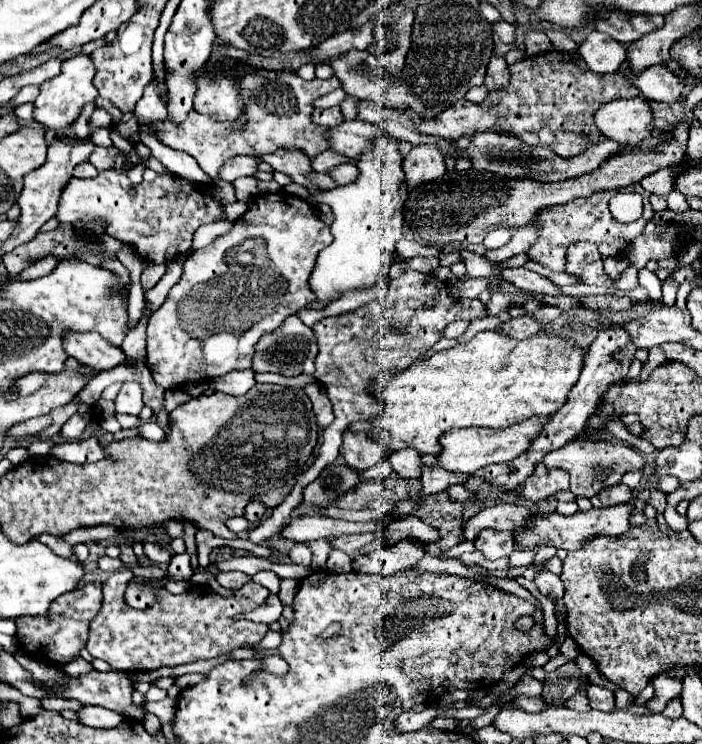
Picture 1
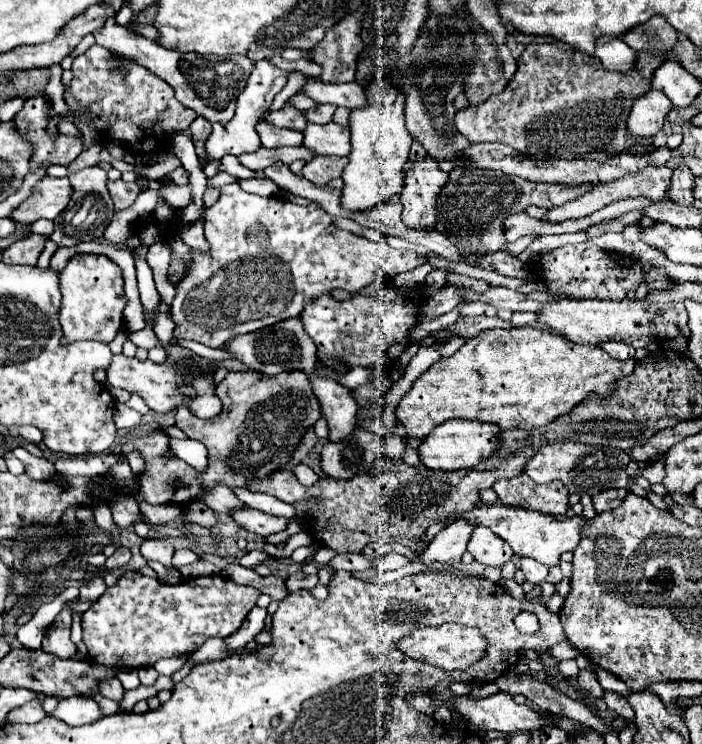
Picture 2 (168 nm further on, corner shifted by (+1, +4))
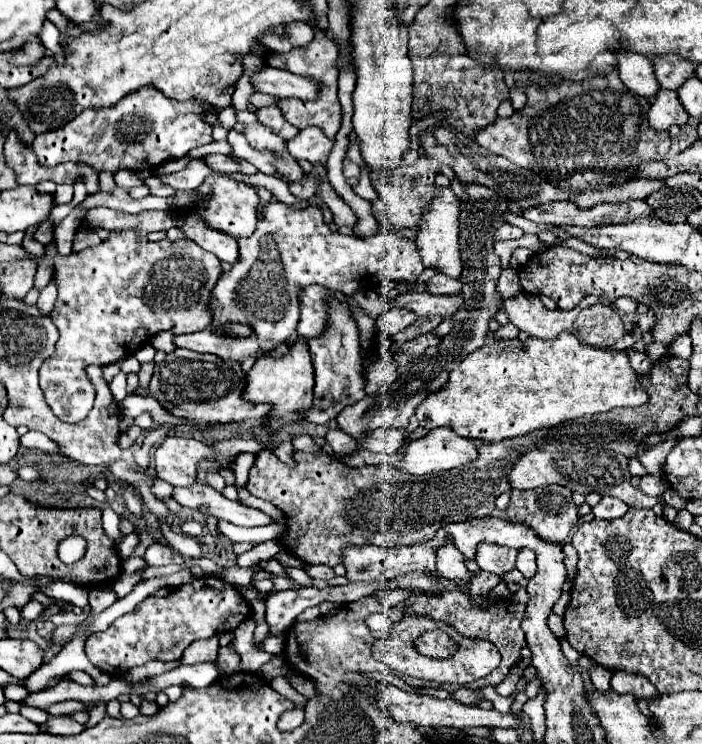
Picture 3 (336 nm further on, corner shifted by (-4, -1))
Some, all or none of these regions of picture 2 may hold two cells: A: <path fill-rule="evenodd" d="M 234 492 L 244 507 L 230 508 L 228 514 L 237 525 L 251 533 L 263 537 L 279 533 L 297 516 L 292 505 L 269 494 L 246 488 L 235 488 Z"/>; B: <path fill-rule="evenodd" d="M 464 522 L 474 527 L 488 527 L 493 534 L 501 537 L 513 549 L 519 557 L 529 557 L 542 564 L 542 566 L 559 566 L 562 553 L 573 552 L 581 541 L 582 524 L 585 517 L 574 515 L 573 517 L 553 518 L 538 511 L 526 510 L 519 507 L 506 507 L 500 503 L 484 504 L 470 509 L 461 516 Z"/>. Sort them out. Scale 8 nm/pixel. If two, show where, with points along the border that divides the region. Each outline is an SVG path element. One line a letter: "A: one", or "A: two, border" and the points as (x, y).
A: two, border (244, 506), (254, 507), (267, 513), (290, 519)
B: one

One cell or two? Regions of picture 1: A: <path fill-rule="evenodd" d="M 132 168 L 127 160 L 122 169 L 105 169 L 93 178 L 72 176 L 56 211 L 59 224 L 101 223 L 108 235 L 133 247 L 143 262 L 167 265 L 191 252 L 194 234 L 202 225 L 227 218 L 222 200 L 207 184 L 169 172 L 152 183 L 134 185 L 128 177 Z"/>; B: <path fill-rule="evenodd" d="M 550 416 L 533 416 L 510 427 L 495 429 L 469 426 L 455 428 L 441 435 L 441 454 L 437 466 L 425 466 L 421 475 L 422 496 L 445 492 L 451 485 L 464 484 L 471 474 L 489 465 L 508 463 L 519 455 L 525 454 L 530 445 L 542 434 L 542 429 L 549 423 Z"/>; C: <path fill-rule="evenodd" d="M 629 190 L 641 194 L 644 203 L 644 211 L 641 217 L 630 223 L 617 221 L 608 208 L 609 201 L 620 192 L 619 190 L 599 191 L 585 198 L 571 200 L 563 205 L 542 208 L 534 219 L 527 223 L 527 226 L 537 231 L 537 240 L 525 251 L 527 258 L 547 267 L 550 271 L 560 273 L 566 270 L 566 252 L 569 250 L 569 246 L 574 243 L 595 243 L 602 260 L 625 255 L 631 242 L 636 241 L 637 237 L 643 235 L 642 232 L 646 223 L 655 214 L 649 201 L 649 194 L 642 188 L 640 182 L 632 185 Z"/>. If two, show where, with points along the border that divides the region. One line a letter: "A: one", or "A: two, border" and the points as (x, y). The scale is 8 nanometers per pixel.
A: one
B: two, border (437, 466), (439, 465), (447, 471), (454, 473), (465, 473), (468, 476)
C: one

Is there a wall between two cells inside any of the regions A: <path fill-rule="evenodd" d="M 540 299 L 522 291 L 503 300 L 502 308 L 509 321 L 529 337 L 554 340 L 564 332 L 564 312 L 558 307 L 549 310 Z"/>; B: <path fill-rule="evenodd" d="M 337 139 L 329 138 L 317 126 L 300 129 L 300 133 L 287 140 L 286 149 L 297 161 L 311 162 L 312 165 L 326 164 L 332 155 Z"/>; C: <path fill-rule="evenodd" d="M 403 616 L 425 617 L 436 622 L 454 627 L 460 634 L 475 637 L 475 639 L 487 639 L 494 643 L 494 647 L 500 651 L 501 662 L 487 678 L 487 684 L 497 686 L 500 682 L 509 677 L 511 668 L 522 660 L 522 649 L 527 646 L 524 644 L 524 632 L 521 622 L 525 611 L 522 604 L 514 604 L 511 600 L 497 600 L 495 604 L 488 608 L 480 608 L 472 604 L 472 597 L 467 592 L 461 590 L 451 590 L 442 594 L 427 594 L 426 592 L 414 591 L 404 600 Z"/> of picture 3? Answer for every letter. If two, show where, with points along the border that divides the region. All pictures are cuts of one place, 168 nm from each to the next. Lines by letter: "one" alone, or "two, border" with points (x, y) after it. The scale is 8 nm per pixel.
A: one
B: one
C: one

